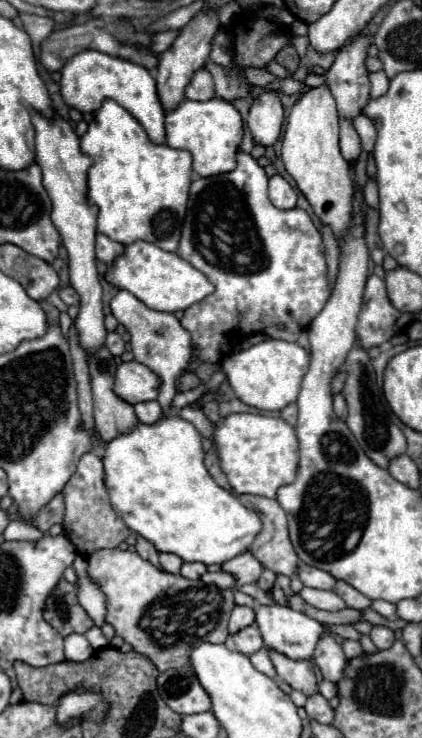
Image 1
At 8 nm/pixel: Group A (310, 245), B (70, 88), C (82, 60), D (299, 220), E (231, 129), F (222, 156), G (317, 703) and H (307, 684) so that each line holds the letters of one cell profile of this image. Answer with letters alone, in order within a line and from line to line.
A D
B C
E F
G
H

